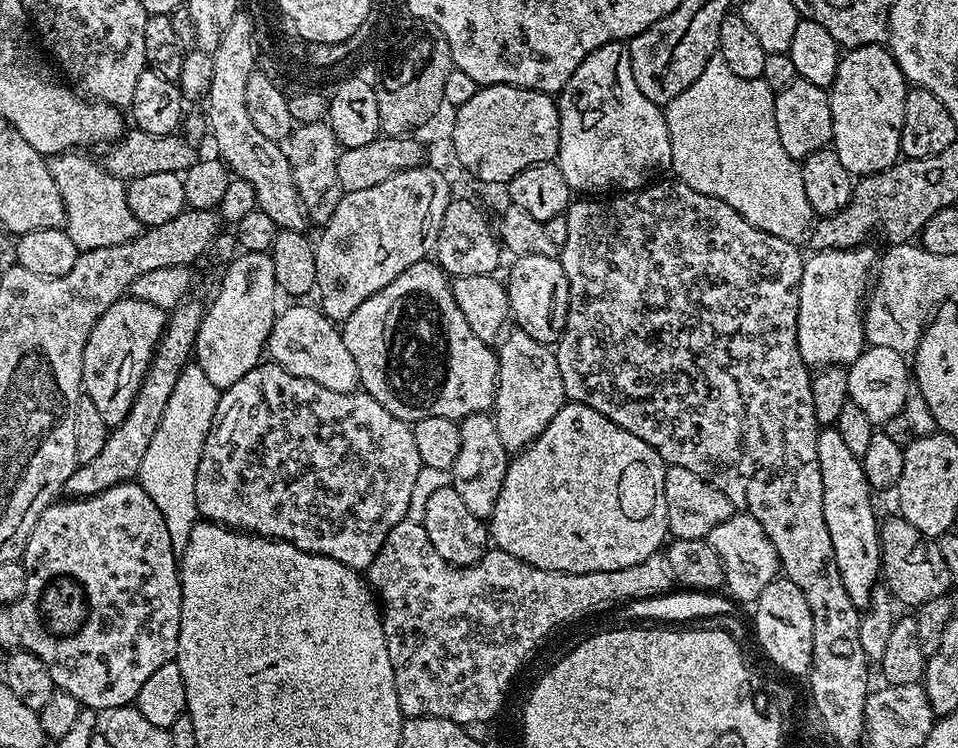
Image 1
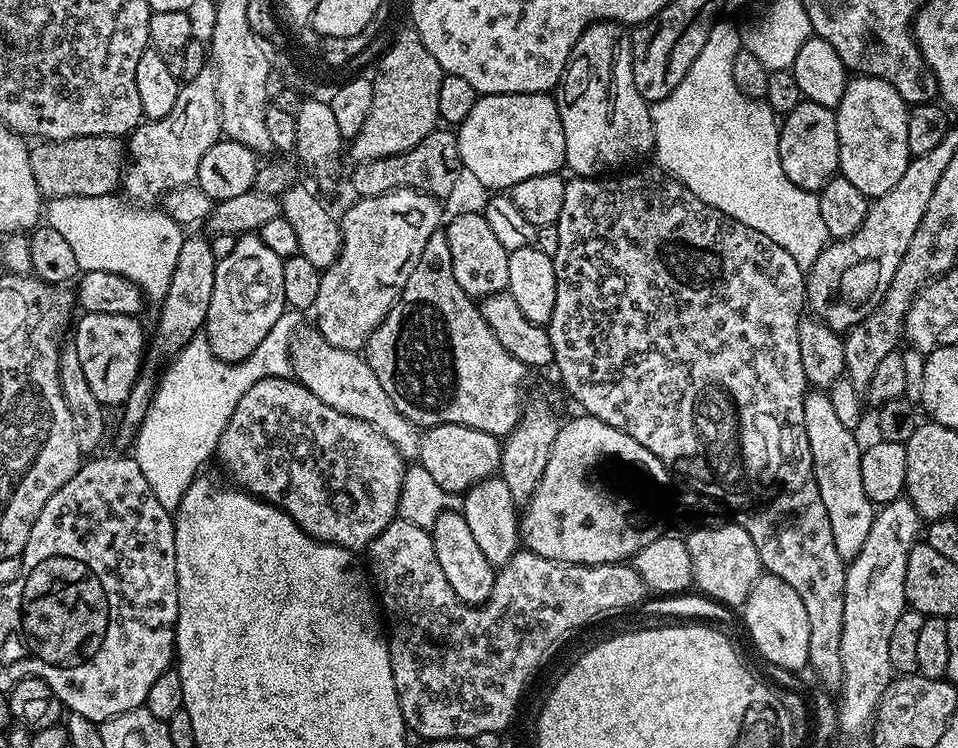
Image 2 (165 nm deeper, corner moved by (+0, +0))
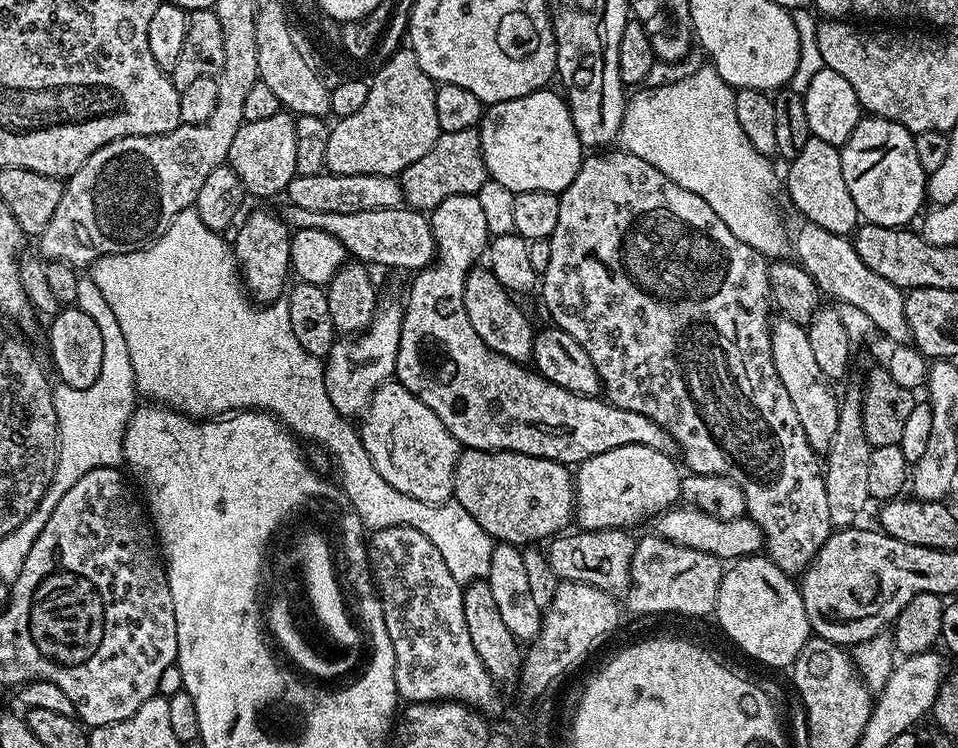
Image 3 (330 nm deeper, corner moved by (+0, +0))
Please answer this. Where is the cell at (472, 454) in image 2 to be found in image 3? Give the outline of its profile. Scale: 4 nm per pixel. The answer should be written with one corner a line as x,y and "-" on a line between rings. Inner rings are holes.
464,448
456,459
452,495
455,503
460,504
490,534
493,541
517,546
532,546
536,540
547,541
563,533
573,523
576,507
574,476
565,465
556,460
538,458
521,452
487,452
477,448

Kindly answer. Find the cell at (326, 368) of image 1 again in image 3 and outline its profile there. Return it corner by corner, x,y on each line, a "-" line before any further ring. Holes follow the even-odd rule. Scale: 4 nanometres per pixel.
389,382
380,387
372,395
370,406
359,421
358,435
366,446
374,470
378,470
394,490
402,490
402,494
410,494
410,498
418,498
418,502
427,504
447,504
453,499
454,470
462,451
461,445
456,443
450,430
442,426
442,418
438,418
426,402
419,400
415,392
406,390
406,386
399,382

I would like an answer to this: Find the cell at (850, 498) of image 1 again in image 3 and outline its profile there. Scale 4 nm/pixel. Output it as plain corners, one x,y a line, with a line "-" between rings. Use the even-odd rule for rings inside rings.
783,318
773,319
770,327
774,366
782,378
782,386
786,386
786,394
790,394
790,402
794,402
794,410
798,410
798,422
802,422
808,445
817,454
827,453
828,443
834,438
834,430
838,430
841,401
832,393
833,385
822,374
814,359
807,327

